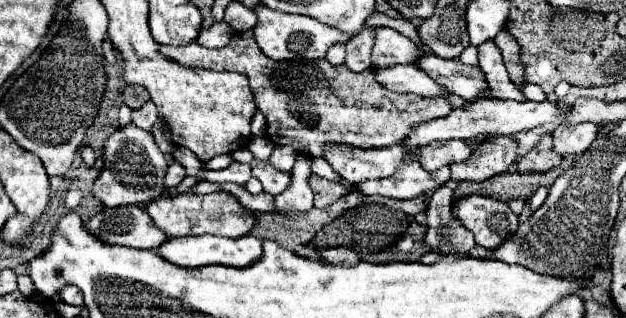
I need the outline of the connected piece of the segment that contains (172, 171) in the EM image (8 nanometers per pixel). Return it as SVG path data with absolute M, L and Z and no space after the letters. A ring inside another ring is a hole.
M170 161L170 165L168 165L168 171L166 171L166 187L178 187L180 183L182 183L182 179L186 177L186 173L184 173L184 167L178 163L178 161Z

